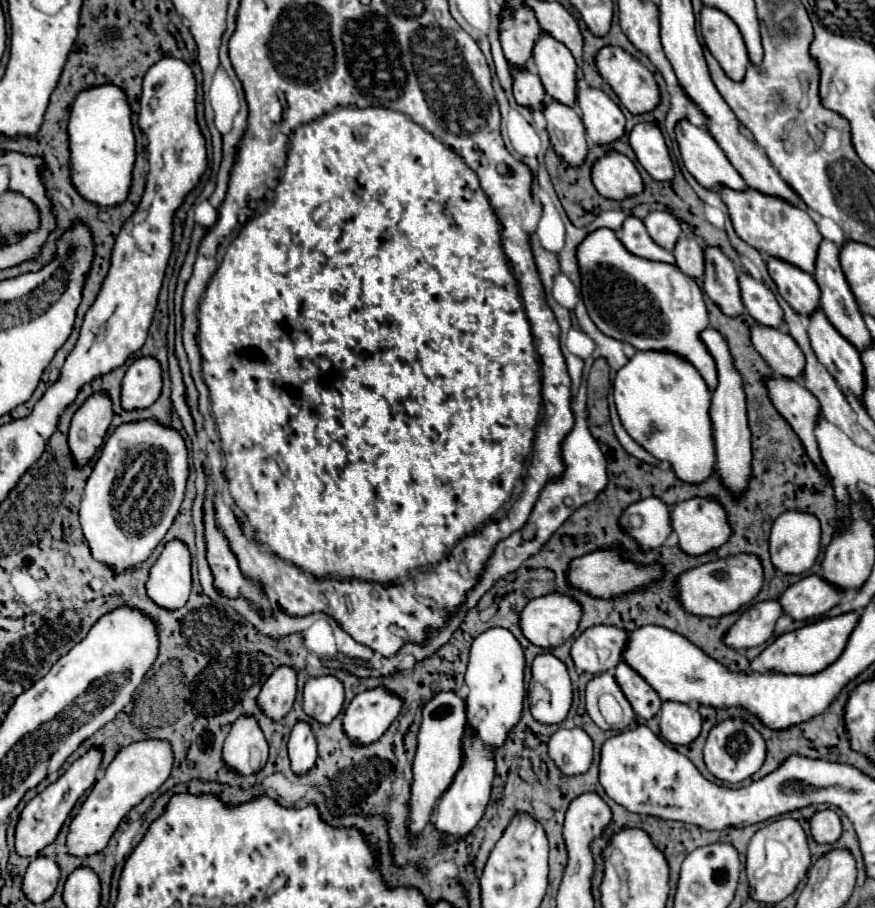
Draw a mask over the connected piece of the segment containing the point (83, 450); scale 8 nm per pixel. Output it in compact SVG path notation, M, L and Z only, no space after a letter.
M107 392L91 394L73 414L69 428L69 448L77 464L87 464L103 444L113 418L113 402Z

